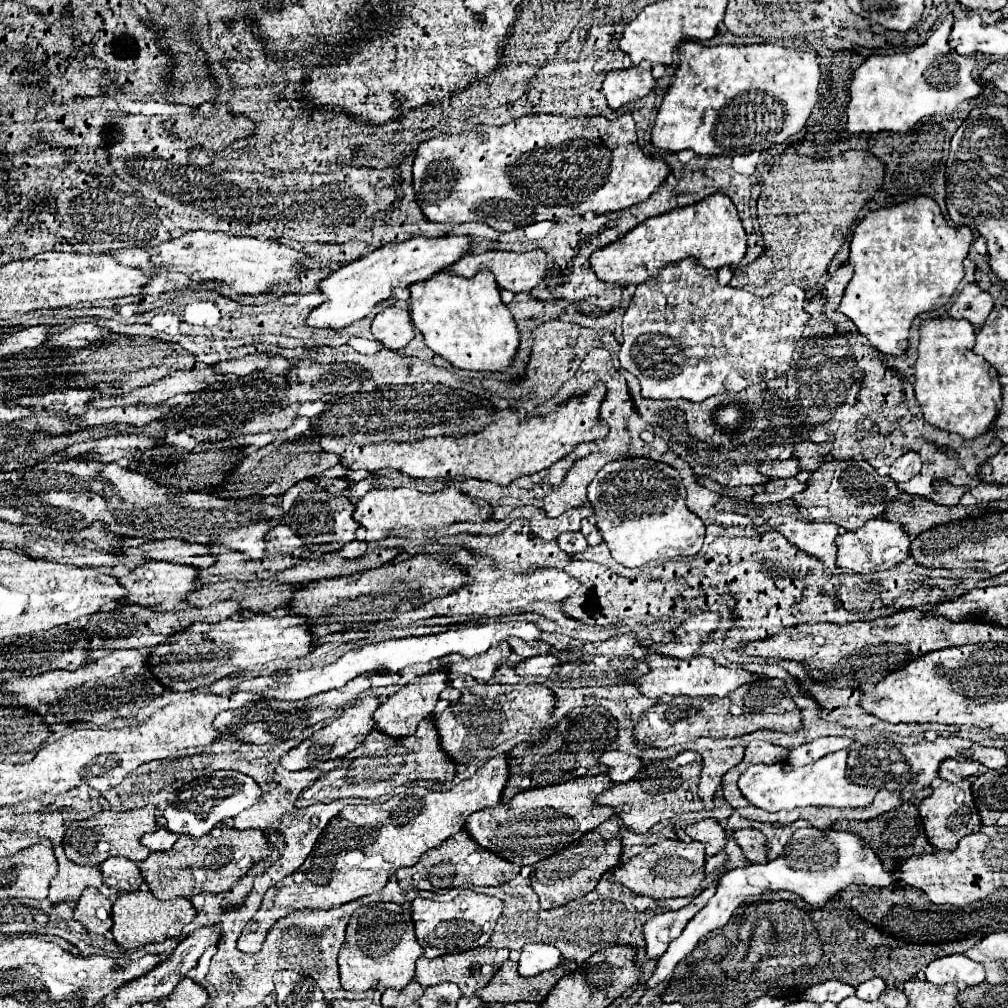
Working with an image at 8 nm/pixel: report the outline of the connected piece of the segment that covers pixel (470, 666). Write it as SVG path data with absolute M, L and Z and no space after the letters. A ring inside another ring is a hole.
M502 641L484 655L476 655L476 657L450 655L446 657L446 669L450 671L450 675L472 675L474 679L488 683L492 681L496 669L504 665L510 655L512 655L512 647L508 645L508 641Z

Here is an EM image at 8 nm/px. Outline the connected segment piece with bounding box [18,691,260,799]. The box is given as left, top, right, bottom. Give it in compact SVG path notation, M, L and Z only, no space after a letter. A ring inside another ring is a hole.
M198 691L190 695L188 699L182 699L178 703L170 703L158 713L154 713L148 721L134 729L120 729L120 731L102 731L102 729L78 729L70 735L56 739L52 743L46 743L36 757L30 763L18 765L18 769L24 767L24 785L32 791L26 791L26 795L20 795L20 799L32 799L40 793L64 793L72 787L90 785L98 791L112 789L118 785L128 773L132 773L136 767L154 761L164 759L180 749L186 747L200 747L210 745L216 739L220 739L220 731L212 727L212 721L218 713L234 707L242 707L246 703L258 701L260 697L250 691L240 691L232 695L216 695L210 691Z

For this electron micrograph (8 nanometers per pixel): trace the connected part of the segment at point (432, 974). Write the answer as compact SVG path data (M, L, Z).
M490 945L468 949L464 953L448 953L436 959L420 957L416 961L416 979L422 987L432 987L432 985L450 981L450 983L456 983L464 995L474 995L480 987L484 987L492 979L492 975L502 967L506 959L508 959L508 949L494 949Z

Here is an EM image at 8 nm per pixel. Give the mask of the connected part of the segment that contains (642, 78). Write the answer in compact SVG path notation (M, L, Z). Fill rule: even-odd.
M640 63L630 69L610 71L604 79L602 93L608 99L610 109L620 109L624 103L638 101L654 89L656 81L650 73L650 63Z

